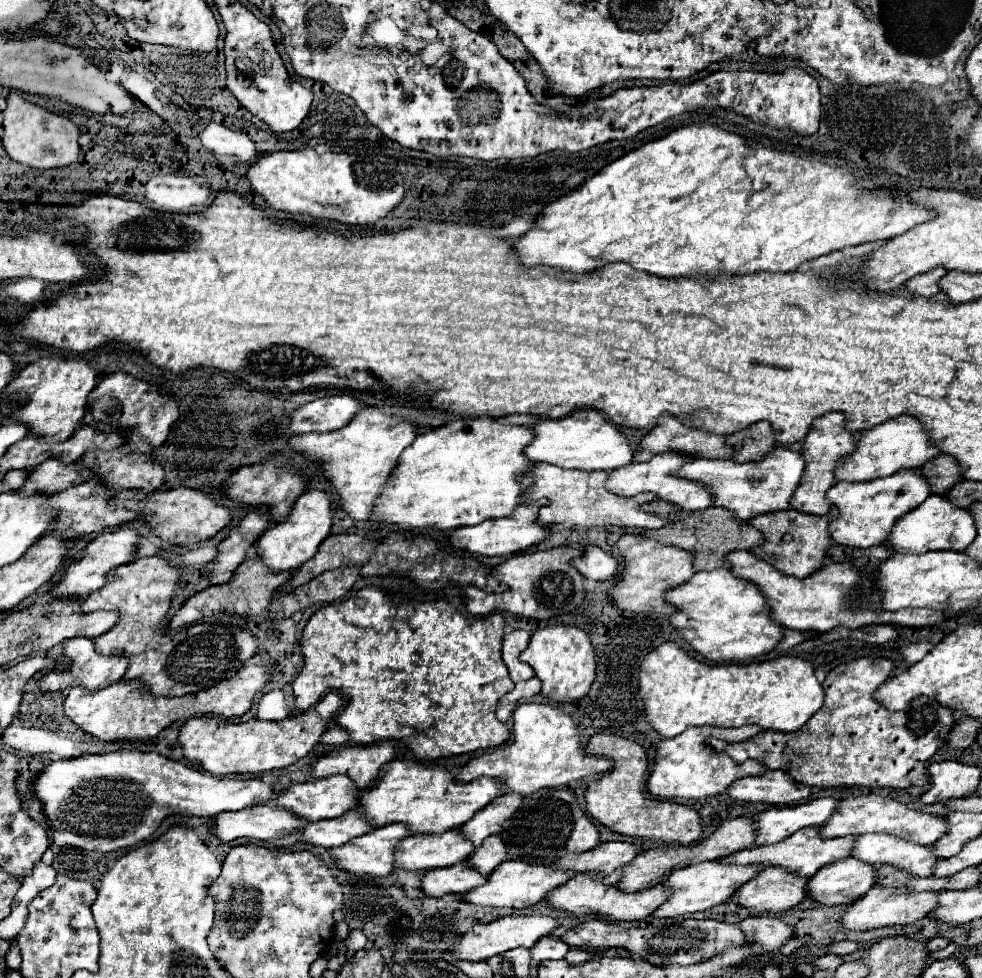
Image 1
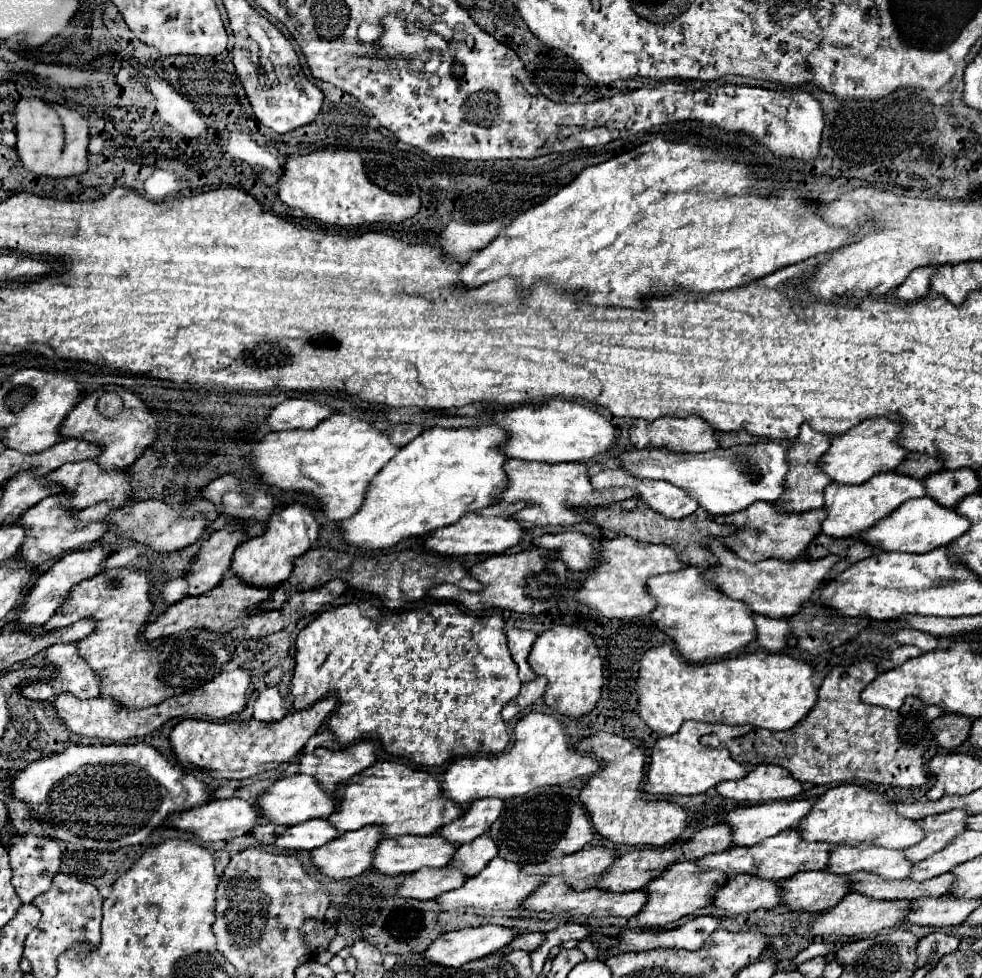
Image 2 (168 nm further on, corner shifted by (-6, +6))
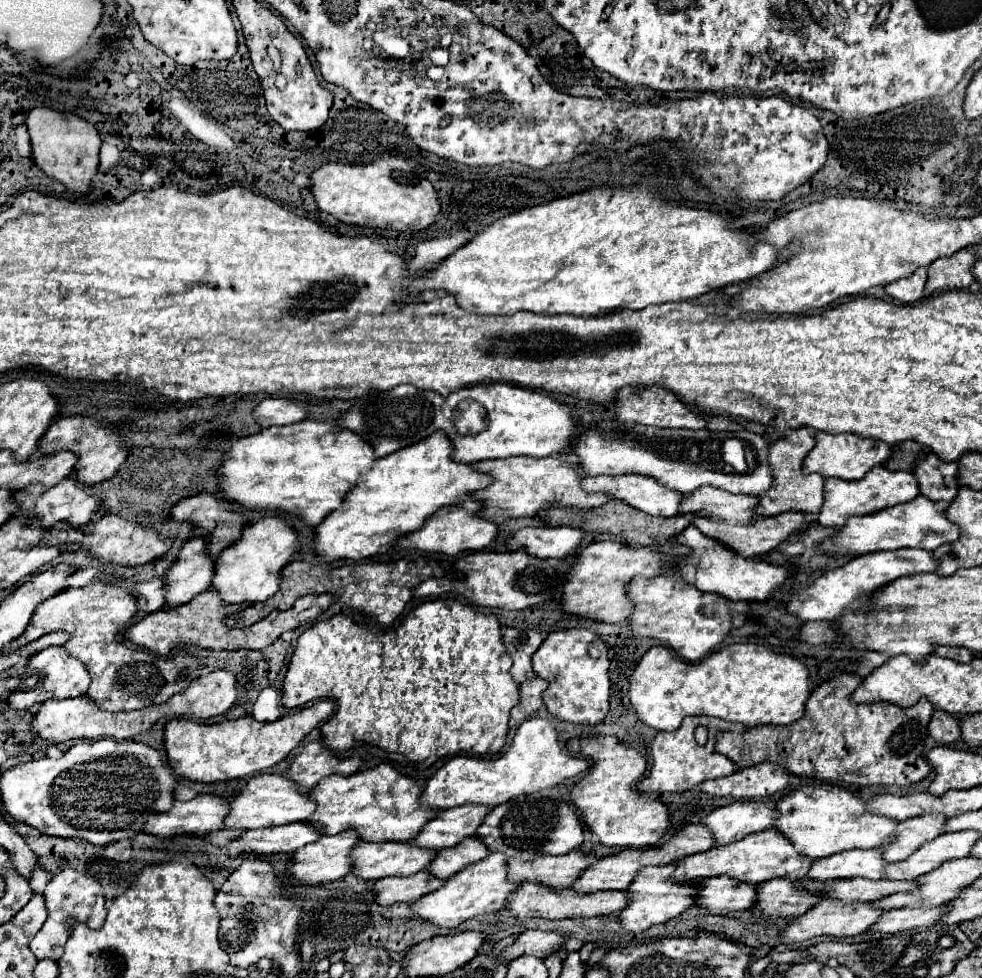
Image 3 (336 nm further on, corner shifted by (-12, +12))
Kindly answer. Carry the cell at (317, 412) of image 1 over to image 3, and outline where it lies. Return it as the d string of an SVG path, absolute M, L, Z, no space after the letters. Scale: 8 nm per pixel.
M265 398L255 408L255 420L261 428L269 428L275 424L295 424L307 418L307 410L287 398Z

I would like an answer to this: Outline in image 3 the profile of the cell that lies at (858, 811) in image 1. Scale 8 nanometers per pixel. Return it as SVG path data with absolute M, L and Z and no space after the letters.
M821 782L803 786L779 800L777 810L781 812L781 816L777 818L775 828L781 828L781 832L785 832L785 836L789 836L793 844L797 844L797 852L801 852L803 856L813 856L813 860L837 854L841 850L881 848L895 840L897 820L883 814L873 814L871 810L867 810L863 798L835 784Z

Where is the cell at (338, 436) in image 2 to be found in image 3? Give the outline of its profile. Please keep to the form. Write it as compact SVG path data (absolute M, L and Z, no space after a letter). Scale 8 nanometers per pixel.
M303 420L293 426L271 426L259 434L237 440L225 454L219 468L221 492L227 500L235 500L245 508L281 508L297 514L309 526L317 526L325 516L337 510L345 496L355 488L361 476L365 476L375 464L377 456L369 442L357 432L341 428L333 420Z

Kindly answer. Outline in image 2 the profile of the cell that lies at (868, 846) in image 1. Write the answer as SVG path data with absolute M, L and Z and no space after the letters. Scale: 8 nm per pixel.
M833 846L831 860L827 860L827 870L835 874L853 874L853 872L871 872L887 880L907 878L911 872L911 862L903 856L901 850L889 848L851 848L851 846Z

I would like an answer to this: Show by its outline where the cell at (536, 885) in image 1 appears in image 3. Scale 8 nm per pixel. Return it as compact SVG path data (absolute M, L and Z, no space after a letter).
M491 854L485 860L471 864L469 868L451 876L445 888L439 888L429 896L419 898L415 904L411 904L411 908L417 916L433 922L435 926L453 928L455 924L461 924L463 920L469 920L473 916L503 910L507 906L509 894L513 894L519 886L521 886L519 882L511 882L507 878L507 858L501 854Z

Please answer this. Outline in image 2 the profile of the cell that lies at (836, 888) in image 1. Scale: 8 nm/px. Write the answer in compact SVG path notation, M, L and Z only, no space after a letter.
M803 872L781 882L781 902L789 910L823 912L835 906L849 892L845 876L821 872Z

